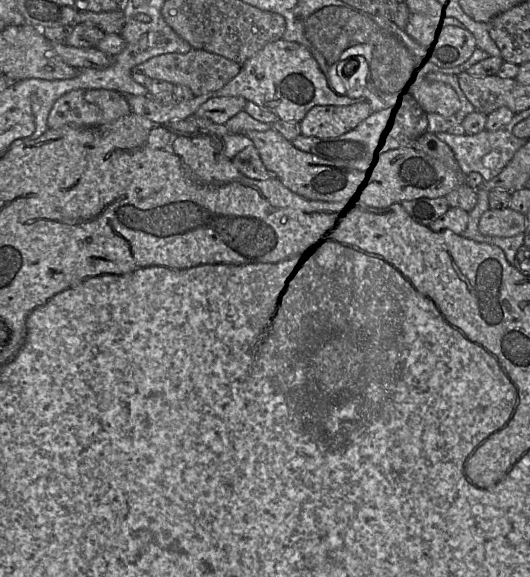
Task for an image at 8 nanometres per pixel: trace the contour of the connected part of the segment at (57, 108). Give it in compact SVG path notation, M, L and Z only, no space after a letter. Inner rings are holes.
M75 89L58 98L48 116L48 129L99 127L130 114L126 97L108 89Z

